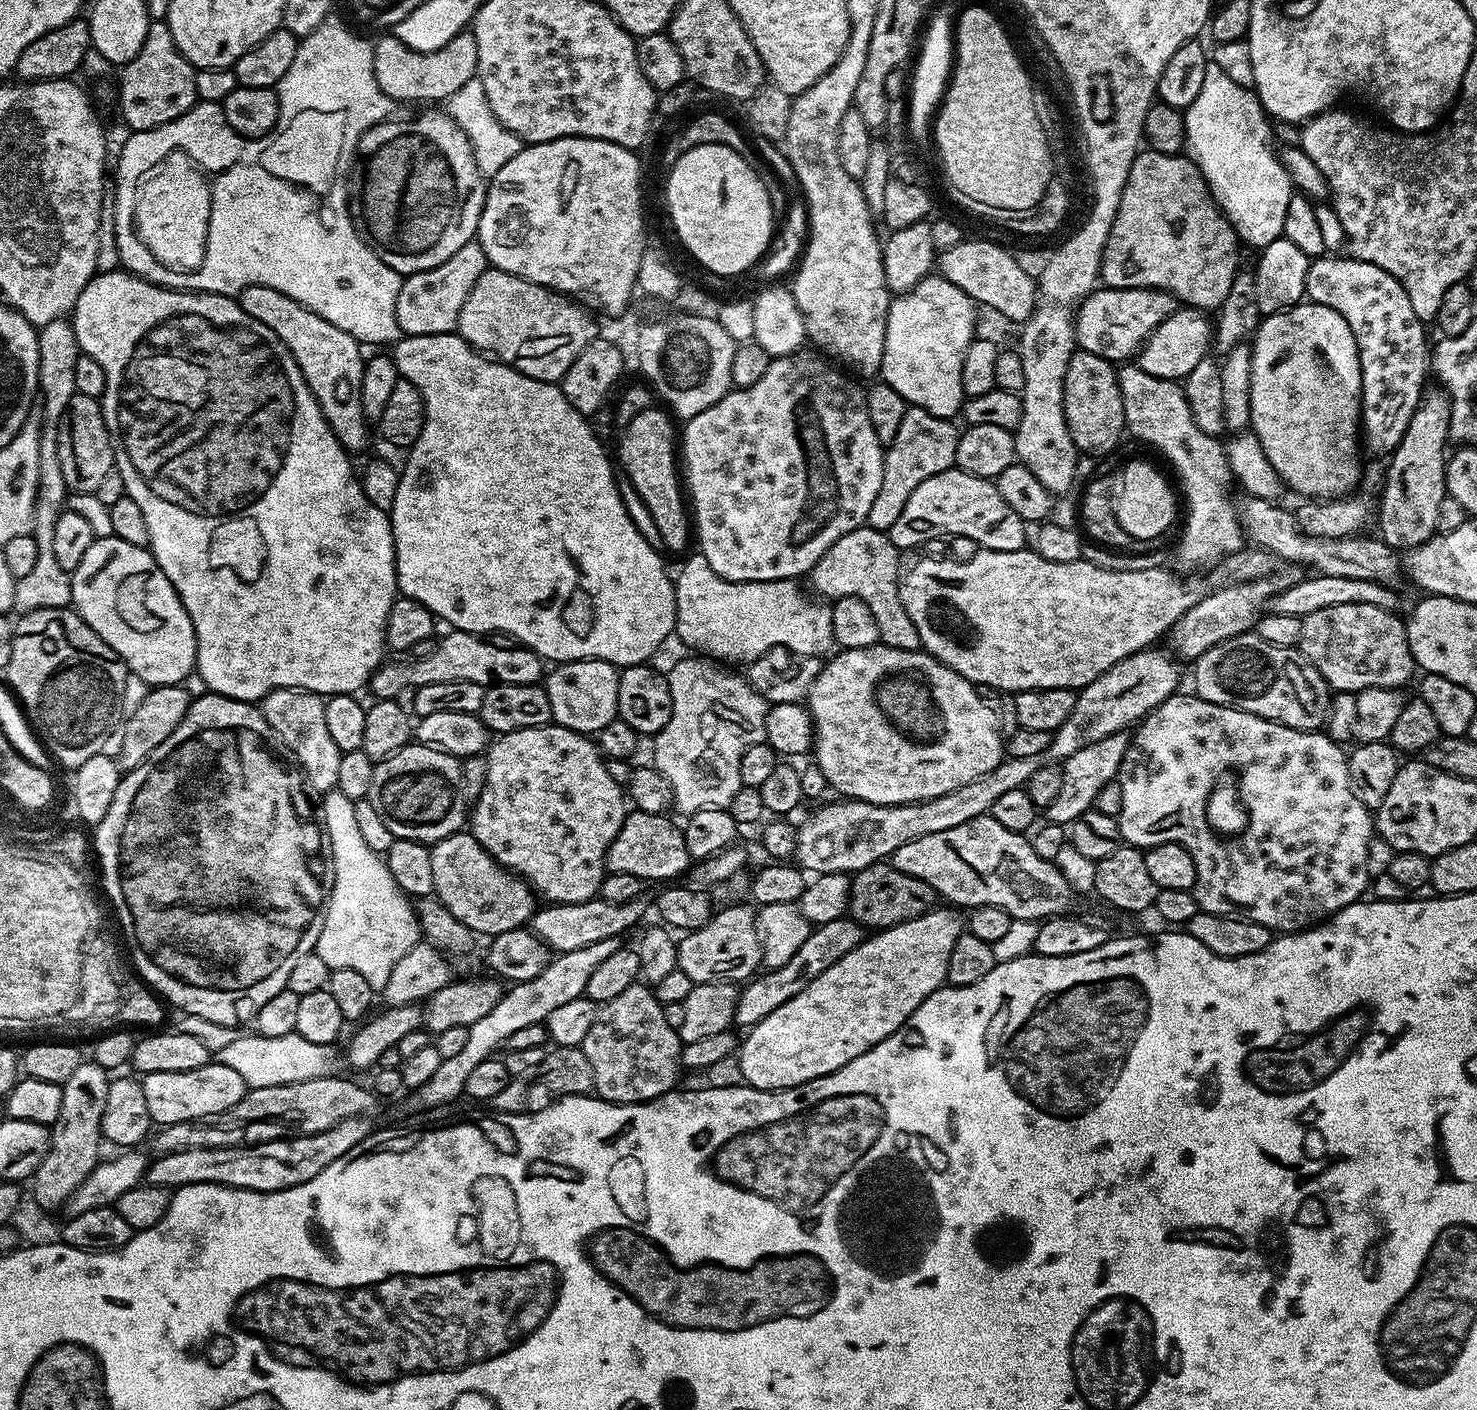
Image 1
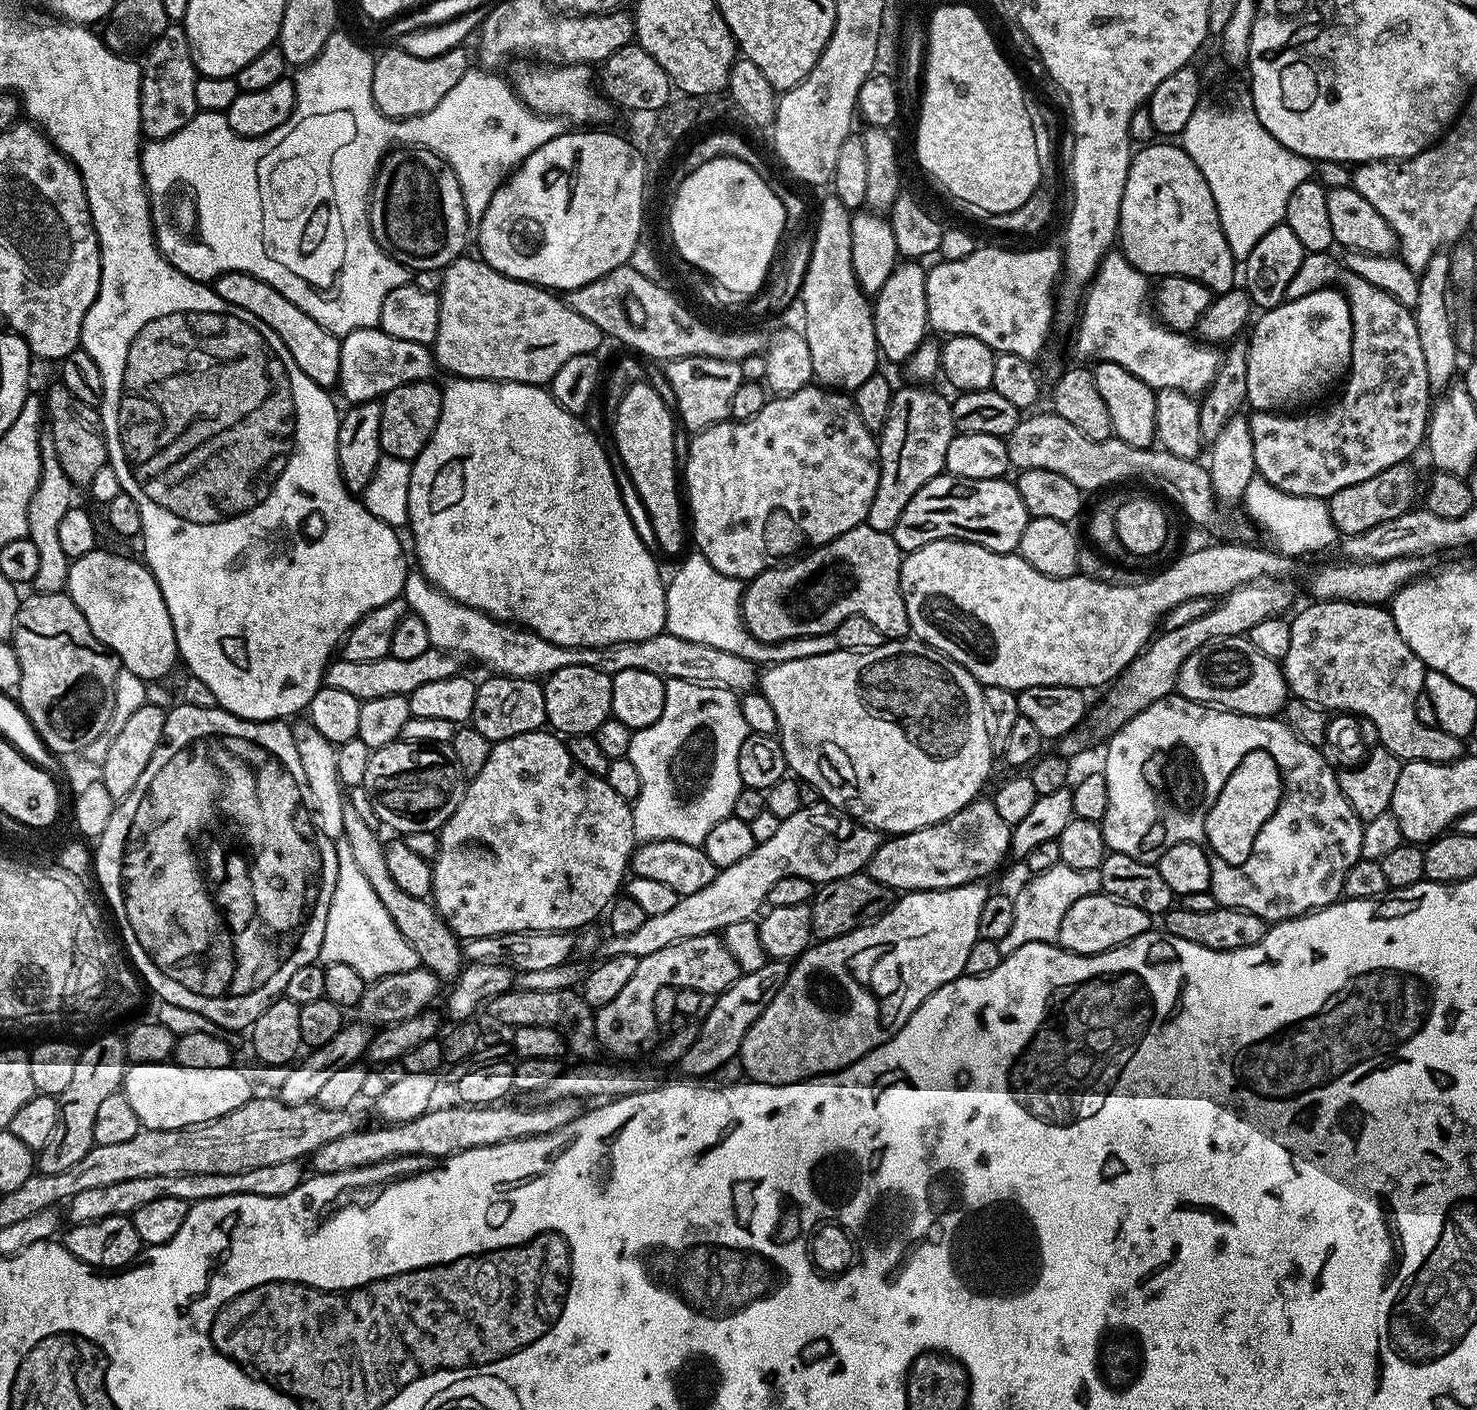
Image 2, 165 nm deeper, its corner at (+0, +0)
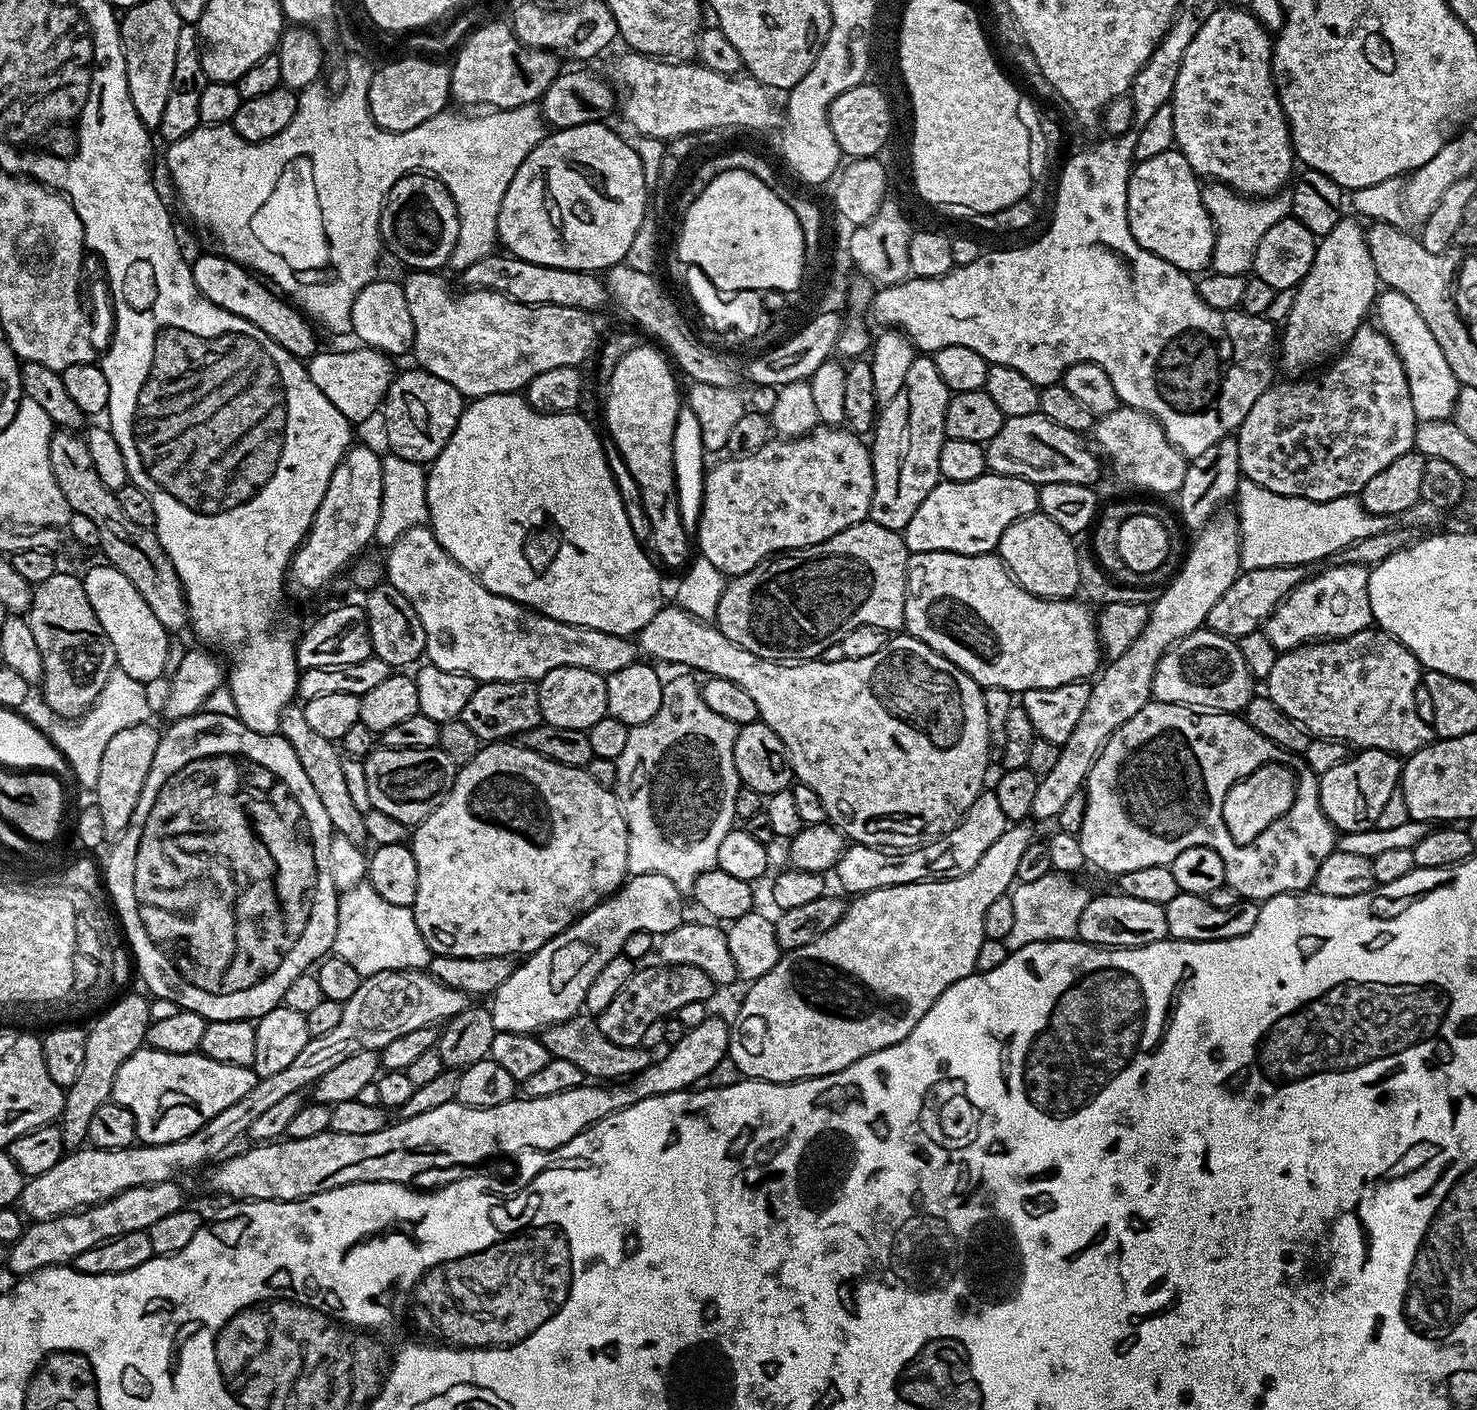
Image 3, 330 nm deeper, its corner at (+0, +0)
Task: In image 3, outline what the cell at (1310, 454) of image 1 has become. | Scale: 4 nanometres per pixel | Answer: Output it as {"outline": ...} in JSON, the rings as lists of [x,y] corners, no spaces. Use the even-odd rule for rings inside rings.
{"outline":[[[1359,219],[1340,220],[1338,226],[1317,243],[1314,262],[1295,294],[1293,308],[1278,336],[1278,364],[1292,378],[1311,373],[1308,372],[1311,368],[1327,365],[1343,352],[1365,323],[1367,316],[1364,315],[1373,311],[1378,299],[1378,281],[1368,249],[1366,228]]]}

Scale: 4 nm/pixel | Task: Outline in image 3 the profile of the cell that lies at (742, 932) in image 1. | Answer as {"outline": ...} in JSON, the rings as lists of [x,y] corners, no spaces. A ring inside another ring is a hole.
{"outline":[[[664,964],[660,968],[644,968],[633,971],[630,982],[618,990],[614,1002],[606,1006],[604,1012],[599,1013],[598,1023],[602,1034],[610,1038],[618,1046],[639,1046],[642,1034],[650,1022],[658,1022],[671,1017],[682,1006],[689,1002],[708,1002],[711,996],[718,992],[718,986],[698,966],[678,966],[677,964]]]}

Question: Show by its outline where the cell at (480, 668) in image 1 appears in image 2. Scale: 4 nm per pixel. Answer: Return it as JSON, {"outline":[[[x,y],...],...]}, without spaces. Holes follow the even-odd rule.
{"outline":[[[434,647],[428,648],[426,654],[421,654],[418,658],[394,658],[387,655],[374,662],[350,662],[336,658],[329,663],[324,672],[323,687],[354,694],[354,698],[362,702],[370,698],[386,698],[390,694],[407,697],[426,682],[438,682],[441,678],[457,675],[456,663],[458,660],[453,653],[442,652]]]}

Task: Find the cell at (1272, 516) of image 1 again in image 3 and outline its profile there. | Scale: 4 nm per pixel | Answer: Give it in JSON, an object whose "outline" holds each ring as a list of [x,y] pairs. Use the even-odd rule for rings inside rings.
{"outline":[[[1040,411],[1022,414],[1022,418],[1007,417],[1002,430],[998,430],[998,434],[994,434],[994,438],[984,445],[988,472],[997,476],[1022,478],[1037,486],[1050,482],[1095,485],[1095,480],[1100,476],[1102,460],[1080,440],[1083,440],[1081,433],[1065,430],[1058,426],[1058,422],[1050,422],[1050,418],[1043,416]]]}

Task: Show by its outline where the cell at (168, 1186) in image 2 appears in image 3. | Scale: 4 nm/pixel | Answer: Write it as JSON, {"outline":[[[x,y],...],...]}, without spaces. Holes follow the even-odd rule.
{"outline":[[[171,1179],[157,1184],[134,1186],[101,1204],[89,1204],[78,1212],[67,1212],[49,1220],[31,1221],[24,1233],[7,1249],[7,1270],[13,1272],[13,1277],[19,1278],[37,1272],[39,1268],[68,1266],[74,1258],[78,1258],[78,1254],[90,1250],[90,1246],[98,1246],[103,1240],[118,1234],[147,1232],[154,1222],[166,1218],[166,1214],[174,1214],[174,1210],[185,1208],[184,1192],[176,1183],[175,1179]]]}

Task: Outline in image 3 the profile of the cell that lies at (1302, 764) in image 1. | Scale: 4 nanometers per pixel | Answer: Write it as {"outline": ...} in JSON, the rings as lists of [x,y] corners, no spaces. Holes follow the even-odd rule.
{"outline":[[[1150,702],[1104,743],[1088,775],[1083,796],[1084,817],[1080,820],[1078,835],[1084,859],[1100,872],[1113,872],[1116,878],[1123,872],[1142,870],[1145,866],[1171,865],[1182,850],[1190,846],[1206,846],[1214,850],[1226,866],[1224,883],[1243,899],[1263,902],[1278,894],[1309,891],[1326,854],[1338,848],[1337,829],[1332,827],[1320,805],[1317,773],[1305,762],[1303,755],[1282,750],[1274,742],[1262,738],[1247,720],[1231,712],[1193,710],[1183,704]],[[1266,758],[1278,758],[1290,766],[1296,782],[1294,798],[1284,814],[1272,818],[1258,832],[1254,846],[1238,850],[1224,830],[1224,790],[1234,776],[1248,772],[1250,766],[1256,766]]]}

